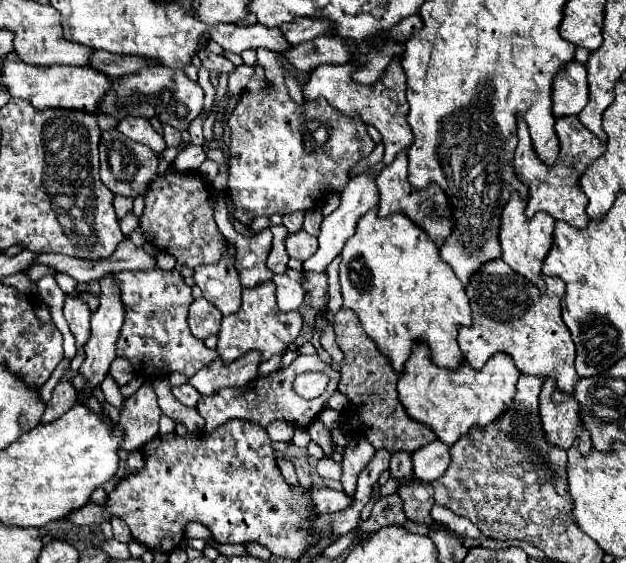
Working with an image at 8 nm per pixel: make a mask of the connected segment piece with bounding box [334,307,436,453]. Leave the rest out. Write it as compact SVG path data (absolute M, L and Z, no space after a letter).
M342 307L338 315L334 317L334 333L336 333L336 343L344 351L346 359L340 365L340 385L338 389L348 395L350 403L354 405L358 417L362 419L362 435L378 449L386 447L390 453L394 451L408 451L414 453L416 449L424 447L426 443L434 441L436 435L430 431L430 427L424 427L424 423L418 423L410 419L402 403L398 401L396 393L396 381L398 373L392 367L390 359L376 347L376 343L364 333L360 319L350 311L348 307Z

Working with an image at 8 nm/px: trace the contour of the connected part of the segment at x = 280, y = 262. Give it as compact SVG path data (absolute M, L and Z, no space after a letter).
M272 225L272 233L274 233L274 243L266 265L274 273L284 273L288 269L288 259L290 259L286 251L286 235L290 235L290 231L282 225Z

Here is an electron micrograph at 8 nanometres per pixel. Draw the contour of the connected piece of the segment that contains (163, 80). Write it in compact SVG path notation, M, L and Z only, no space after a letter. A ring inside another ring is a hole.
M144 67L134 75L124 75L112 81L112 89L106 93L104 101L100 103L100 111L122 119L126 115L138 117L158 117L162 123L170 123L176 129L188 129L188 125L200 115L204 105L204 91L202 87L188 79L184 71L170 71L170 67Z

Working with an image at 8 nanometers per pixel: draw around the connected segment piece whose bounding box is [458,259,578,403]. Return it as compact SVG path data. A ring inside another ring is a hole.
M502 259L488 261L466 285L466 295L472 305L472 325L458 329L458 345L474 369L482 369L496 351L502 351L514 359L520 373L556 379L554 401L560 403L574 391L578 373L574 369L576 347L560 313L564 283L562 279L554 279L554 285L554 297L540 293L536 285L512 271Z

